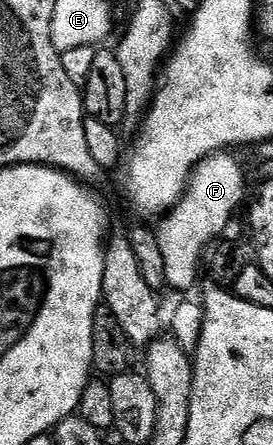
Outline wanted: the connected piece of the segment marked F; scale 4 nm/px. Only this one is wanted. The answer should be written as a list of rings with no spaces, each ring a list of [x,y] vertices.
[[[233,154],[209,155],[203,163],[198,164],[180,202],[174,206],[173,211],[166,212],[159,222],[163,222],[162,224],[157,224],[160,250],[168,276],[167,288],[175,287],[178,291],[186,291],[197,281],[198,270],[201,267],[203,270],[204,260],[212,244],[225,236],[222,234],[225,233],[230,218],[237,213],[238,206],[246,195],[246,179],[242,176],[242,167],[230,155]]]

